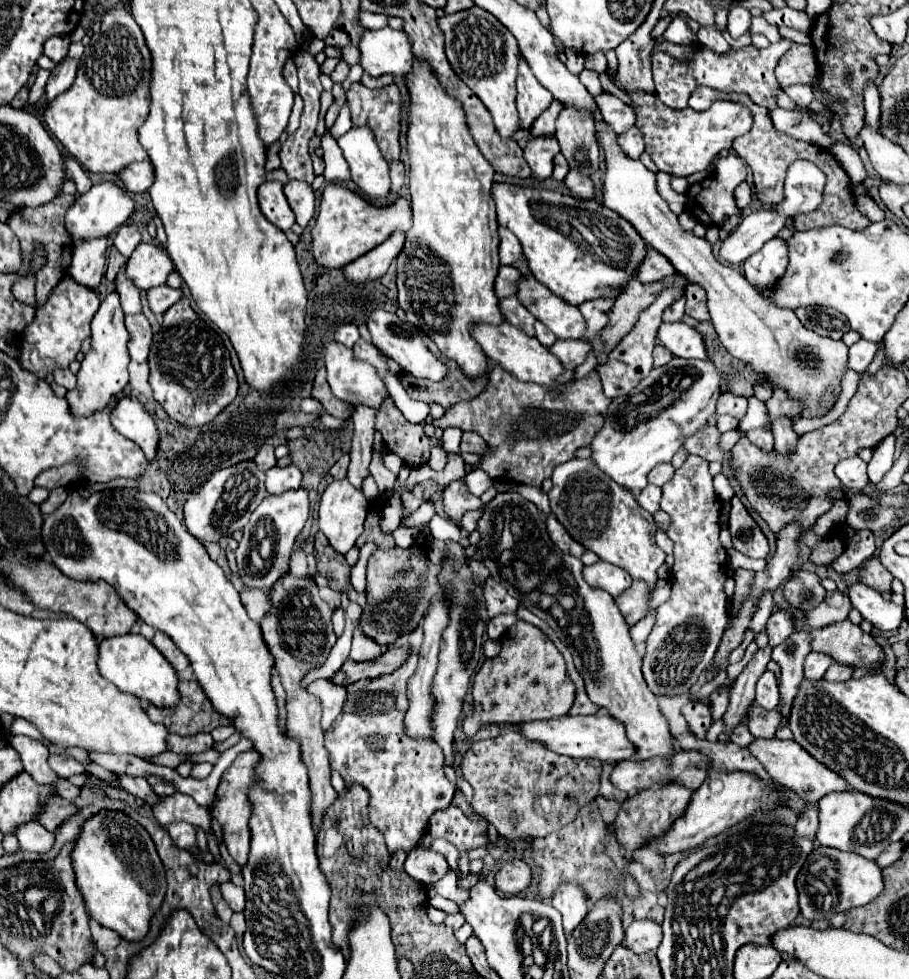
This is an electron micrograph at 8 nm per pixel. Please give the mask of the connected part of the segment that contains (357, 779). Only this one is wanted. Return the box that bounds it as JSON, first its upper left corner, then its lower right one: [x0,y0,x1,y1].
[325,626,455,853]

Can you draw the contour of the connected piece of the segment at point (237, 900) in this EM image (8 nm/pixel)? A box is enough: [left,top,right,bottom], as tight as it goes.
[221,881,245,911]

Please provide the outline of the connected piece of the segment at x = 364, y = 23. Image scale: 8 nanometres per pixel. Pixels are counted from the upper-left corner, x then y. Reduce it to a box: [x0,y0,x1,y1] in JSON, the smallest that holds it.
[357,9,387,29]

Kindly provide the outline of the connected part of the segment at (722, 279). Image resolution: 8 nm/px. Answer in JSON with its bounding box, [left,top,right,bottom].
[599,129,847,419]

